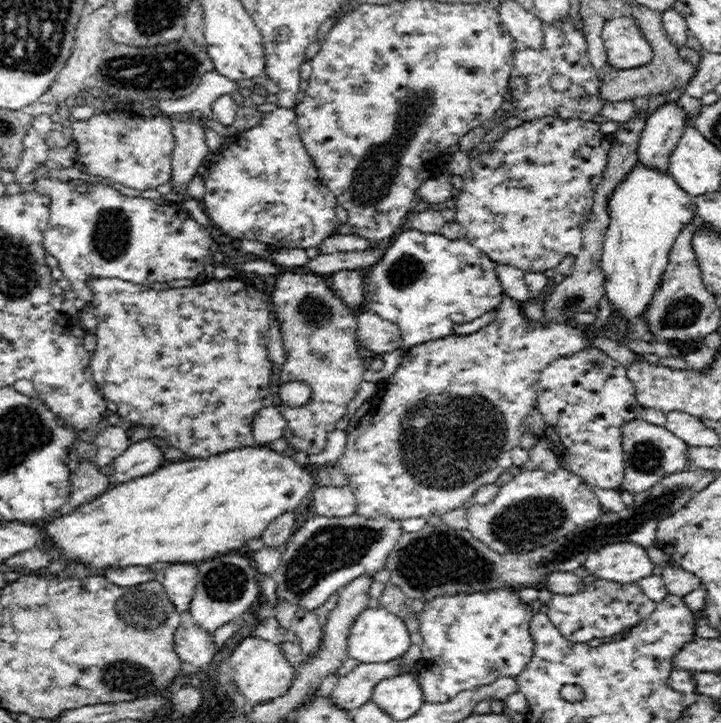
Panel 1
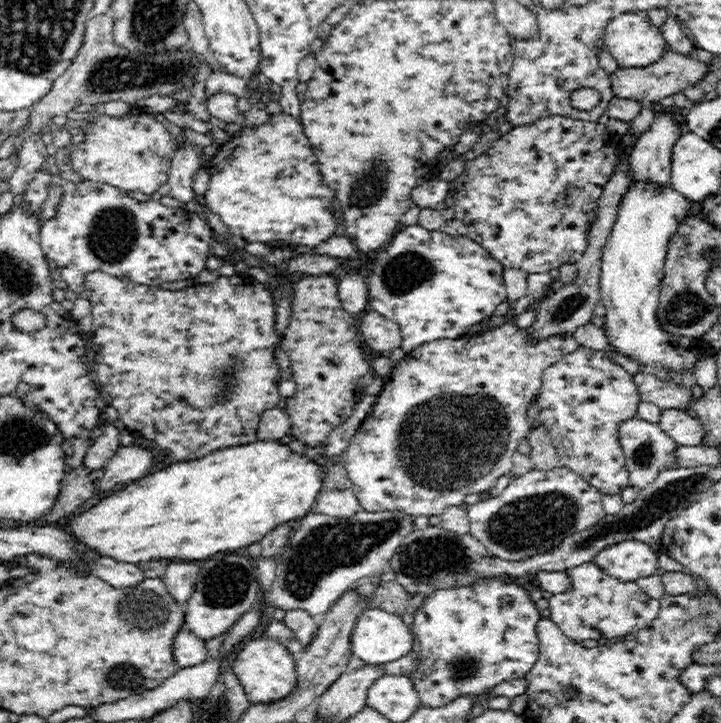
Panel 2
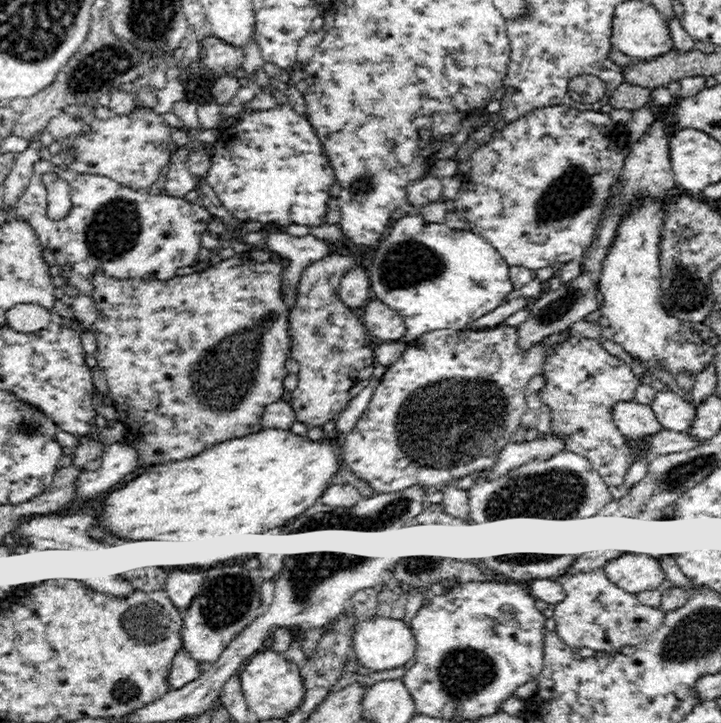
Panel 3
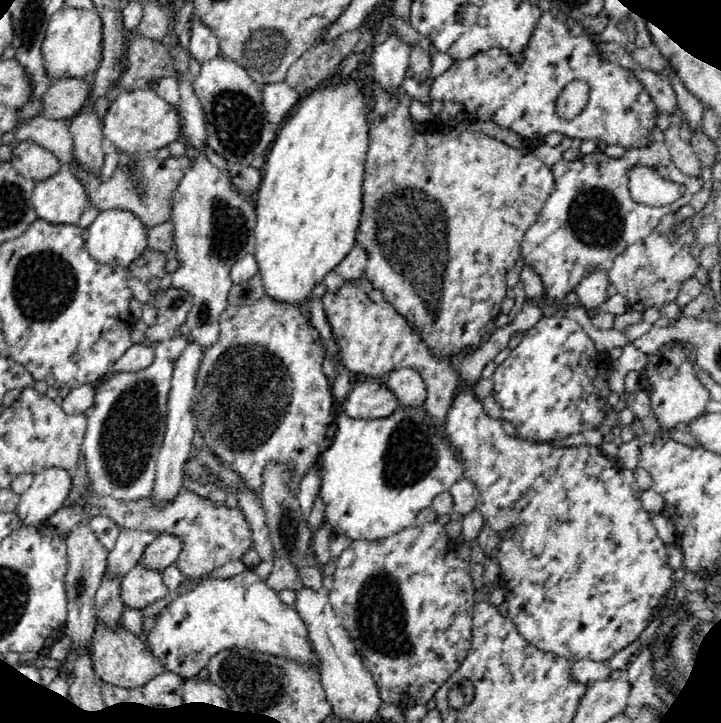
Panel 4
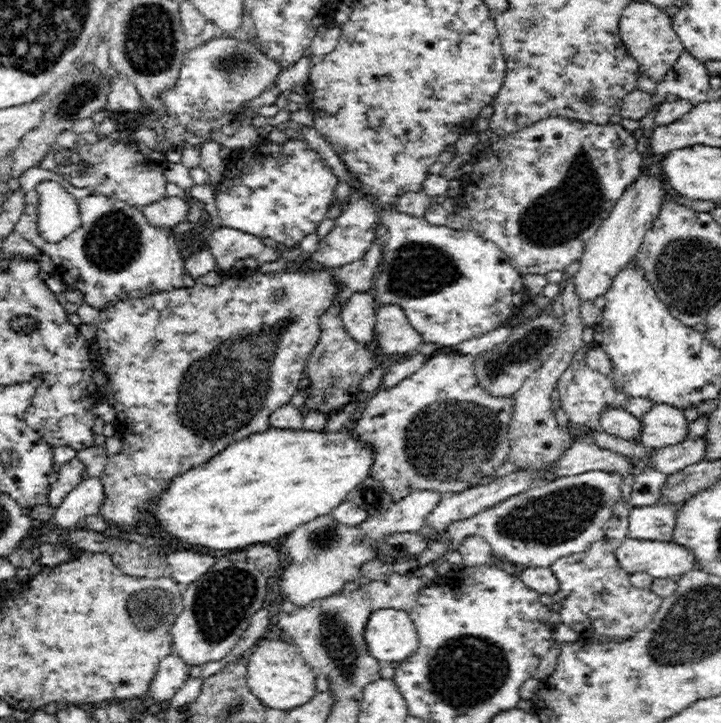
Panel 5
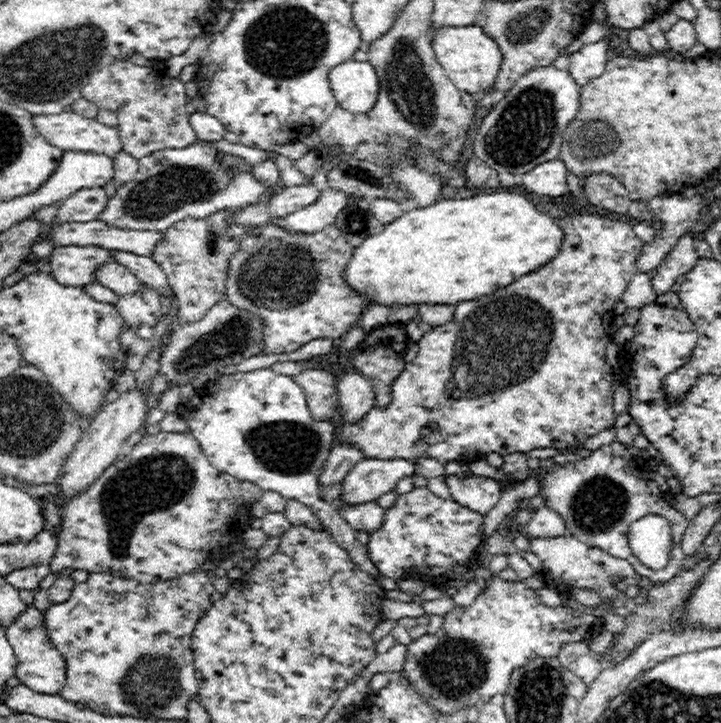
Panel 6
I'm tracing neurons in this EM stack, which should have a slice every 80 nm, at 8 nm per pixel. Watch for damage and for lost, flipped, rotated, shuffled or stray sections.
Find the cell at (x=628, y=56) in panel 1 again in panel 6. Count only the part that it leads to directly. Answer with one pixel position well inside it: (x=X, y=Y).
(x=40, y=667)

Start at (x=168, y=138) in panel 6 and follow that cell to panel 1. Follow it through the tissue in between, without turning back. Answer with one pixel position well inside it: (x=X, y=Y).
(x=604, y=609)

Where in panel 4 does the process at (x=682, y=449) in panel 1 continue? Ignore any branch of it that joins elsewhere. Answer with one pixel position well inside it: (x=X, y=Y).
(x=160, y=554)

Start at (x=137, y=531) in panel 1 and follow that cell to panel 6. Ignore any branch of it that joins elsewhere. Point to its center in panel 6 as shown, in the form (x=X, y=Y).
(x=453, y=251)

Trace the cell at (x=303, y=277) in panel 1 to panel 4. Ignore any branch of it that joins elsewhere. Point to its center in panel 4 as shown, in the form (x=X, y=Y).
(x=374, y=339)

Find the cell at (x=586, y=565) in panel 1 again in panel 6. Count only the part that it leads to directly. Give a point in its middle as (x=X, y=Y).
(x=69, y=131)

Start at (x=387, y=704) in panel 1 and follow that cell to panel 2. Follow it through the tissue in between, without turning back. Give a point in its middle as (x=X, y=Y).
(x=394, y=696)

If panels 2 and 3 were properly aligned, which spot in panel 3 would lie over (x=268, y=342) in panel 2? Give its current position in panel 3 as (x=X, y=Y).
(x=267, y=329)

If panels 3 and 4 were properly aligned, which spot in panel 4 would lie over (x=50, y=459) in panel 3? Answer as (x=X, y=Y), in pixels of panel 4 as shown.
(x=433, y=41)

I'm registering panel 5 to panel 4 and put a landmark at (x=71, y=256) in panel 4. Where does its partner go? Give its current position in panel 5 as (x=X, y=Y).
(x=426, y=663)

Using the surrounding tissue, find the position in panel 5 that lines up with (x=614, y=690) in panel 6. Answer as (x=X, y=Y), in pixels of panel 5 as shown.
(x=75, y=60)

